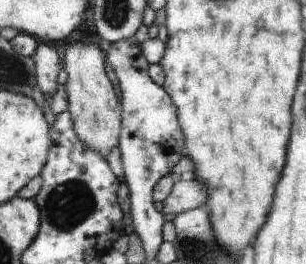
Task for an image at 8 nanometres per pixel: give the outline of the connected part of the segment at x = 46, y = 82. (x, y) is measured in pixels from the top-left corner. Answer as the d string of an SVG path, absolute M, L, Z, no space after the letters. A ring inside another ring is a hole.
M45 42L39 46L39 52L34 56L35 62L37 62L37 78L39 78L39 84L44 94L54 96L59 86L57 86L57 78L61 74L63 64L61 65L61 56L59 52L49 46L50 44Z

